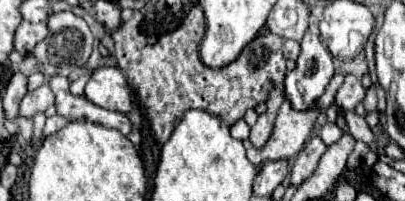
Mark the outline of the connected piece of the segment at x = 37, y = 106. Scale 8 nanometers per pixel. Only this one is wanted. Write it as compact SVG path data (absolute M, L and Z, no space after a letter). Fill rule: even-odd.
M47 84L27 92L19 104L19 116L33 118L37 112L45 112L51 104L55 104L55 96Z

